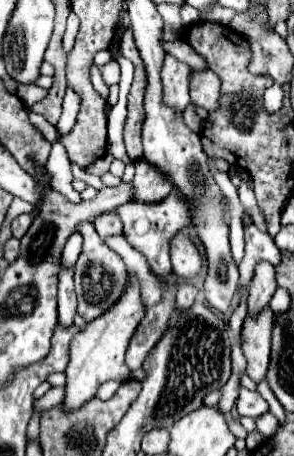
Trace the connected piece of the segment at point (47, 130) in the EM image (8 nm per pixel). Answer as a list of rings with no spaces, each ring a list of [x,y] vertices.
[[[26,106],[30,122],[43,134],[44,138],[53,143],[57,138],[56,127],[50,124],[43,116],[36,114]]]

